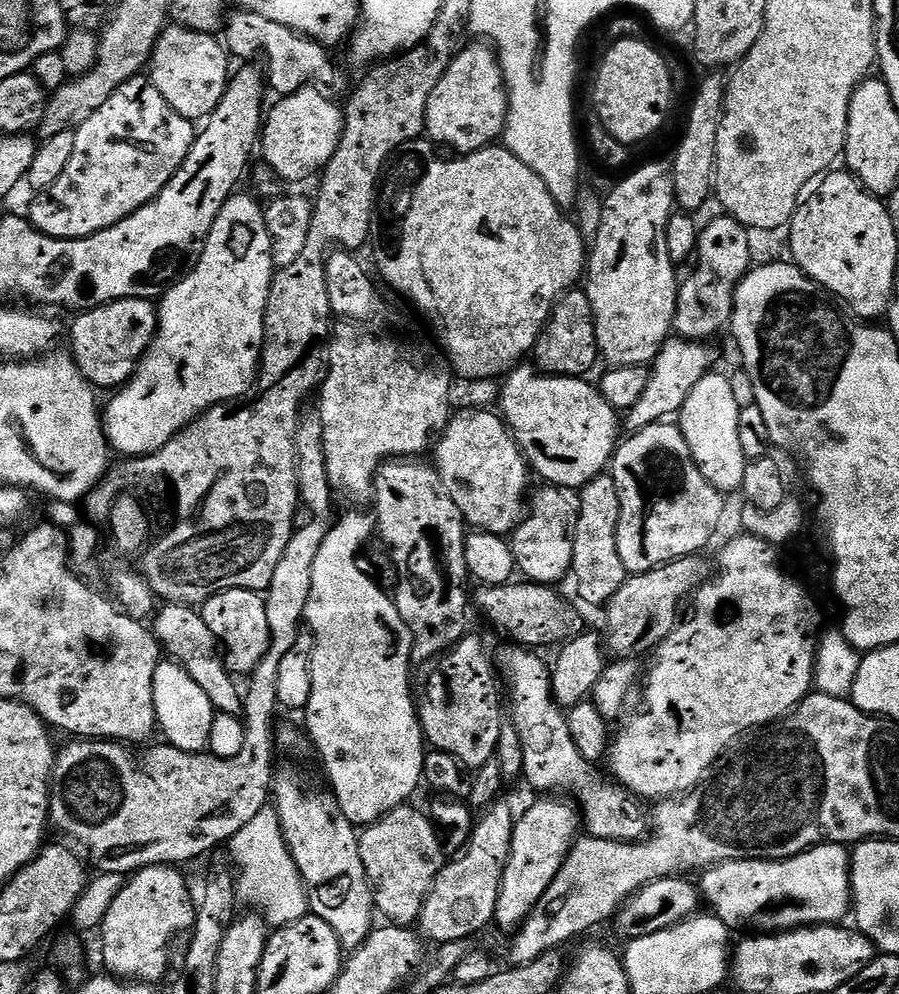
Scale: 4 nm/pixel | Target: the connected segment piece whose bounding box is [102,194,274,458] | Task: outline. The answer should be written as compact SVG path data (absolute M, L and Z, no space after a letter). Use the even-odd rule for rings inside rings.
M232 195L226 202L226 206L222 206L222 210L218 210L218 218L214 218L214 226L199 249L198 257L200 256L200 261L193 266L192 273L185 280L178 281L161 300L158 300L156 336L152 339L151 346L145 352L139 364L137 364L135 372L132 373L132 379L123 385L122 393L124 392L124 400L112 400L108 404L108 409L103 409L102 427L105 437L115 451L117 448L121 452L121 457L139 458L141 456L149 456L151 452L162 450L162 446L166 446L166 442L170 442L170 438L177 436L187 424L193 424L199 418L201 412L207 412L209 408L236 402L241 398L247 397L258 379L260 353L264 346L264 315L266 314L266 306L270 298L270 286L272 285L274 275L272 243L270 242L270 234L266 230L264 208L261 201L253 198L251 195L249 195L250 197L240 195Z

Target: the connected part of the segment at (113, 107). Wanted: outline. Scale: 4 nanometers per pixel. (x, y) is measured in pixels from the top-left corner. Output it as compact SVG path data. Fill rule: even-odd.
M138 75L130 82L118 86L118 90L114 90L114 94L110 94L110 98L106 98L106 103L96 113L90 114L90 118L86 118L86 122L82 122L80 128L75 129L75 134L74 154L70 158L62 178L58 178L58 182L54 182L54 186L50 186L44 192L35 193L34 199L36 201L29 206L28 212L26 211L27 219L31 220L39 232L59 240L81 240L87 236L93 236L118 222L122 222L126 217L134 215L144 204L149 204L153 198L159 196L163 188L170 182L173 174L182 166L182 162L190 154L190 146L196 140L198 132L193 121L182 118L182 114L178 114L178 110L171 108L166 102L166 98L162 98L162 94L158 94L158 90L152 85L151 79Z

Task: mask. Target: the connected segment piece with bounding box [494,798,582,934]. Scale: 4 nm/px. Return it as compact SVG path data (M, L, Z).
M540 798L537 804L532 804L524 812L524 817L515 821L512 830L512 852L508 856L508 865L502 874L502 886L500 887L500 897L496 907L495 927L500 927L502 931L512 934L519 929L520 925L528 919L532 911L538 906L542 894L550 890L550 882L558 874L558 870L564 864L569 850L578 839L578 833L582 828L582 816L571 803L567 804L564 798Z

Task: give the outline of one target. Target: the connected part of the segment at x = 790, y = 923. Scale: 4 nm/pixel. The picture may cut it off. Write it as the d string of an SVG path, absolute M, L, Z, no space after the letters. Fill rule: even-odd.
M818 844L785 860L727 860L713 864L699 873L698 891L712 906L711 911L723 924L749 924L764 934L790 932L794 928L810 928L822 924L839 925L853 911L852 862L850 852L842 844Z

